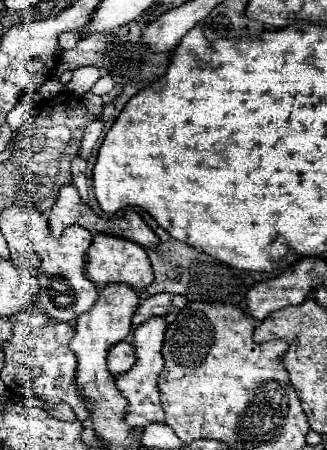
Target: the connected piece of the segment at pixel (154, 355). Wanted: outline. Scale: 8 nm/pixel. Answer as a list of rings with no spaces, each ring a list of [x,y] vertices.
[[[150,318],[134,330],[134,348],[136,348],[136,364],[130,372],[116,376],[116,386],[120,394],[128,400],[126,408],[126,424],[132,428],[146,428],[150,422],[164,422],[164,410],[160,402],[160,388],[158,376],[164,370],[164,356],[162,356],[162,342],[166,332],[164,318]]]

